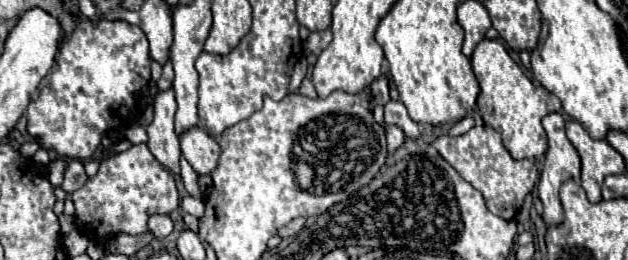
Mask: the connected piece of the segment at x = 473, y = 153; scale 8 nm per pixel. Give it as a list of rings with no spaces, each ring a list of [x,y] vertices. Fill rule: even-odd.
[[[474,126],[458,138],[438,136],[432,146],[440,152],[440,156],[446,162],[450,162],[454,166],[454,170],[466,182],[470,182],[476,190],[482,192],[488,210],[504,220],[516,218],[520,206],[524,204],[524,198],[532,192],[532,188],[538,180],[538,170],[536,170],[534,162],[514,160],[508,154],[508,150],[502,146],[500,134],[490,126]]]

